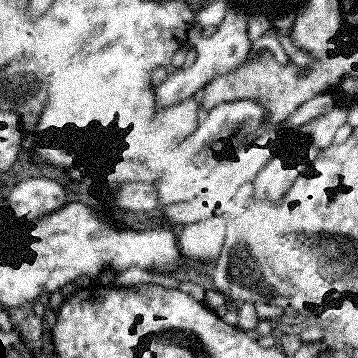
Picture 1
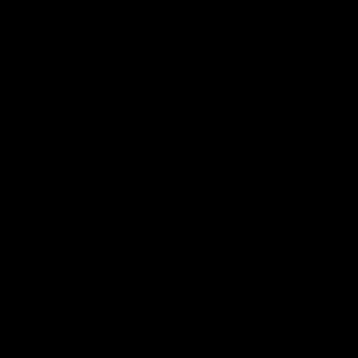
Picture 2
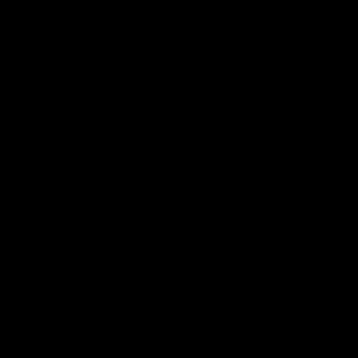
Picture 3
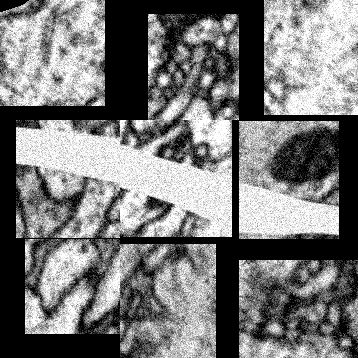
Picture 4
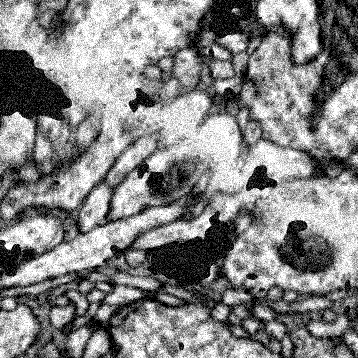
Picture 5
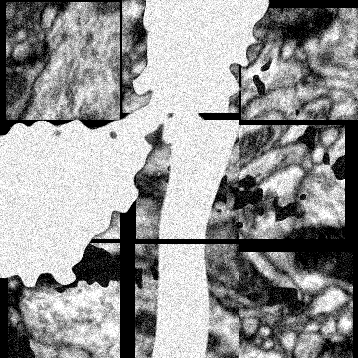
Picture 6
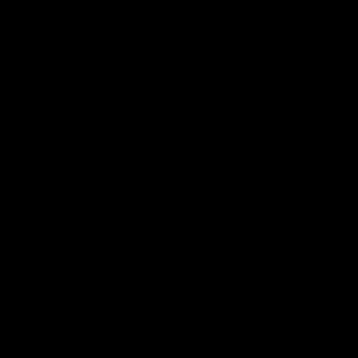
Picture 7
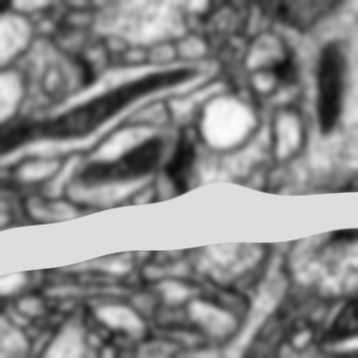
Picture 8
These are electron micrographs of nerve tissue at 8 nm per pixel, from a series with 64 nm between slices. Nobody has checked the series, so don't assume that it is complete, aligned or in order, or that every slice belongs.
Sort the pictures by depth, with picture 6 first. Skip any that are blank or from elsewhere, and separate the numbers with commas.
6, 1, 4, 5, 8

